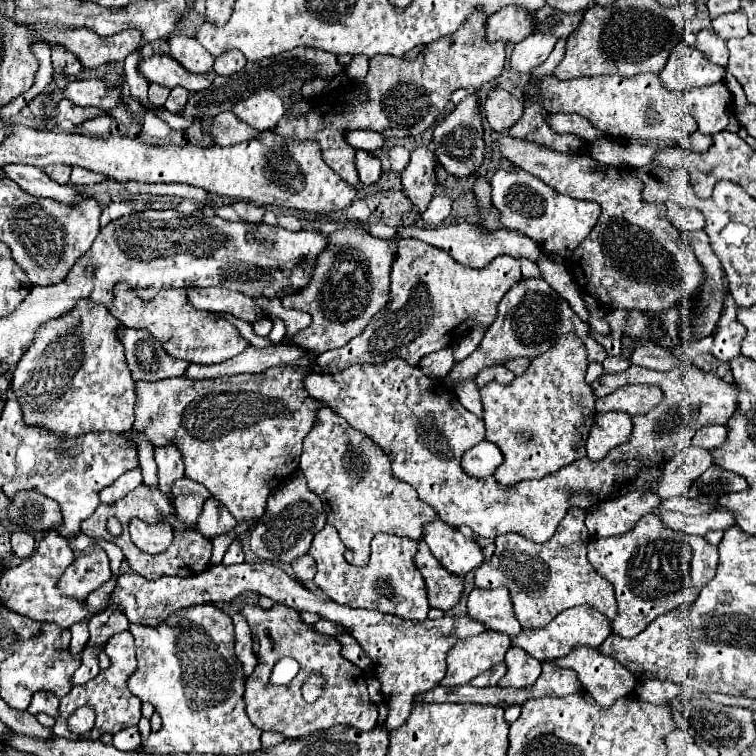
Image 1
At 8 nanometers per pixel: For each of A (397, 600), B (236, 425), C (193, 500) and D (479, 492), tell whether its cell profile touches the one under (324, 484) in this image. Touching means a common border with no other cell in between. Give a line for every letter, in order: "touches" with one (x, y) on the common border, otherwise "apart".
A: touches (370, 544)
B: touches (307, 434)
C: apart
D: touches (387, 456)

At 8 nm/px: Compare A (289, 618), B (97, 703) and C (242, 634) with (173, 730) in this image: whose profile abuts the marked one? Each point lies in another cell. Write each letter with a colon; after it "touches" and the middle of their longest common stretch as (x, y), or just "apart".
A: touches (246, 710)
B: touches (136, 668)
C: touches (234, 650)

